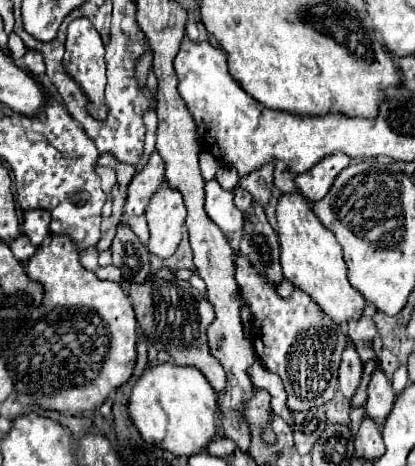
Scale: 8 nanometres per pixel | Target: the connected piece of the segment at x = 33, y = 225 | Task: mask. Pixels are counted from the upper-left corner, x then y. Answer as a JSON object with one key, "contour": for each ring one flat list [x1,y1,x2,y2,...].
{"contour":[[27,211,25,217,23,217,23,233,31,239,31,243,35,247,39,247,47,235,49,235,49,221,51,221,51,215,47,211]]}

